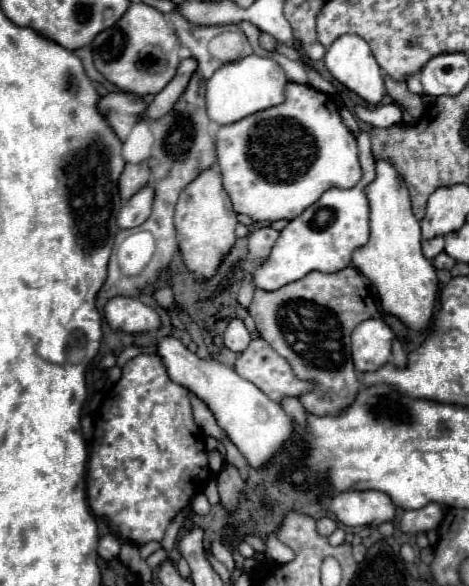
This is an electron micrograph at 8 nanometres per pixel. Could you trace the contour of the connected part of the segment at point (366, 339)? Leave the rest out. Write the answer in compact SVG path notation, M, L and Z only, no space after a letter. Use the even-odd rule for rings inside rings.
M367 319L351 333L351 355L357 371L377 371L391 357L393 331L381 319Z

